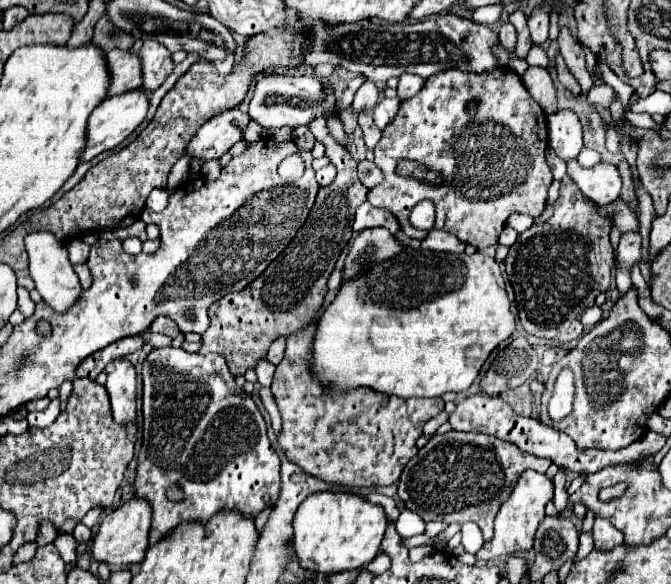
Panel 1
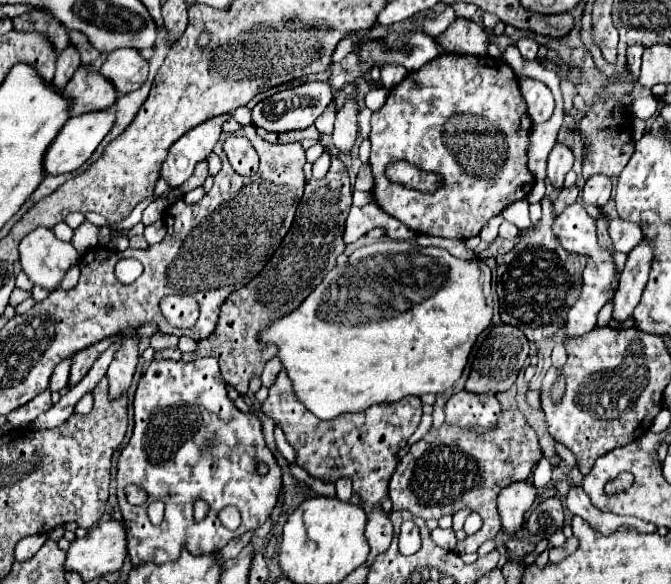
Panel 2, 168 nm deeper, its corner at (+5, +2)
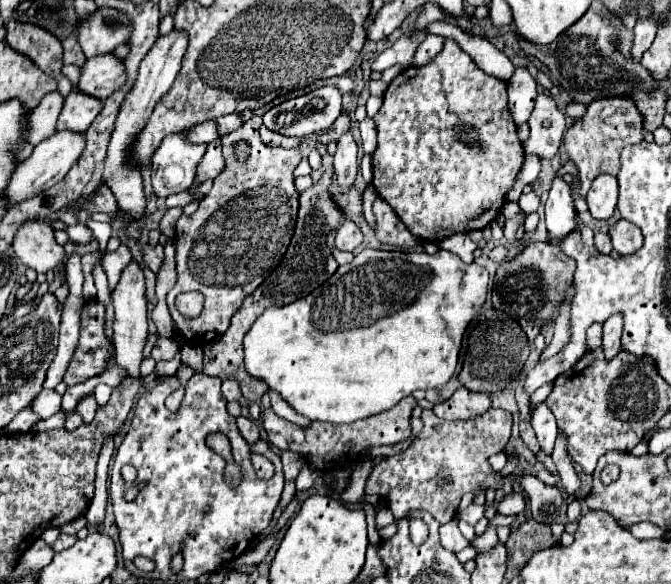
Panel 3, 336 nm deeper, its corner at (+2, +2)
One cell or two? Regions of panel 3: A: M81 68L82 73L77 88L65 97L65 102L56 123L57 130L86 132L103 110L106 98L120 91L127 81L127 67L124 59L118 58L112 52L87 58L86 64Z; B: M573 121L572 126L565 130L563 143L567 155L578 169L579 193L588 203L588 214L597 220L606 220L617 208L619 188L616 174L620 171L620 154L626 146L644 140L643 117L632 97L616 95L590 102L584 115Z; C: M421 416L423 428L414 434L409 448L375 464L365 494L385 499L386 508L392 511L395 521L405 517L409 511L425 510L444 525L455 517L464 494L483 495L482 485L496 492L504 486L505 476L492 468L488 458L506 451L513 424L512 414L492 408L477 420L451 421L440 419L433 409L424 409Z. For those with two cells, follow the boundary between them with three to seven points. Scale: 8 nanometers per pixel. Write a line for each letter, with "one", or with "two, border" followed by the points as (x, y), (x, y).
A: two, border (76, 88), (99, 97), (103, 101)
B: two, border (615, 176), (609, 173), (600, 173), (589, 185), (584, 194), (585, 196)
C: one

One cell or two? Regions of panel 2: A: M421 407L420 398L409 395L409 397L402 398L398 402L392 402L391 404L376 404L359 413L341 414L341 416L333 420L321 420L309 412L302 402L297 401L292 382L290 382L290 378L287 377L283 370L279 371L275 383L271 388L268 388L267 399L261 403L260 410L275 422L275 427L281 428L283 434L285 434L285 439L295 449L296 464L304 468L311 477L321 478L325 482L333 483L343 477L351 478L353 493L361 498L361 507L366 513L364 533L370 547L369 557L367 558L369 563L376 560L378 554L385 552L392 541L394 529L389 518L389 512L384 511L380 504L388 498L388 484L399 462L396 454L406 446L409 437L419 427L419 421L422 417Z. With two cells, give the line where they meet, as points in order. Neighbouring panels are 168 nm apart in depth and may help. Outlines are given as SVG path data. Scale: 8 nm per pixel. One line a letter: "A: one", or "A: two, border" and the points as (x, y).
A: one

